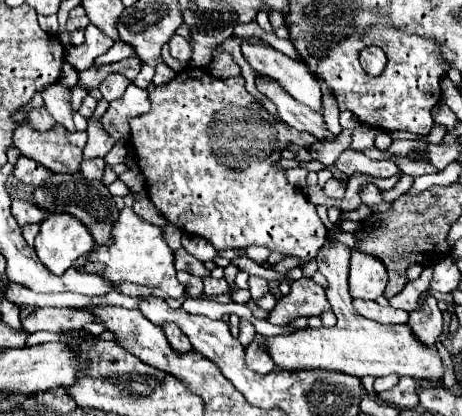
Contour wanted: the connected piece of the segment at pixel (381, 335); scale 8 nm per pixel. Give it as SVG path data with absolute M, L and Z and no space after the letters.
M335 243L331 249L321 249L317 255L319 273L327 279L327 299L337 315L337 325L331 329L299 329L291 335L267 337L265 347L273 363L285 371L311 371L311 369L327 369L339 371L355 377L383 377L383 375L409 375L413 379L425 377L443 377L443 361L437 349L427 349L427 345L419 345L409 325L379 325L377 321L365 319L357 315L351 305L351 295L347 289L347 265L351 259L349 247Z

